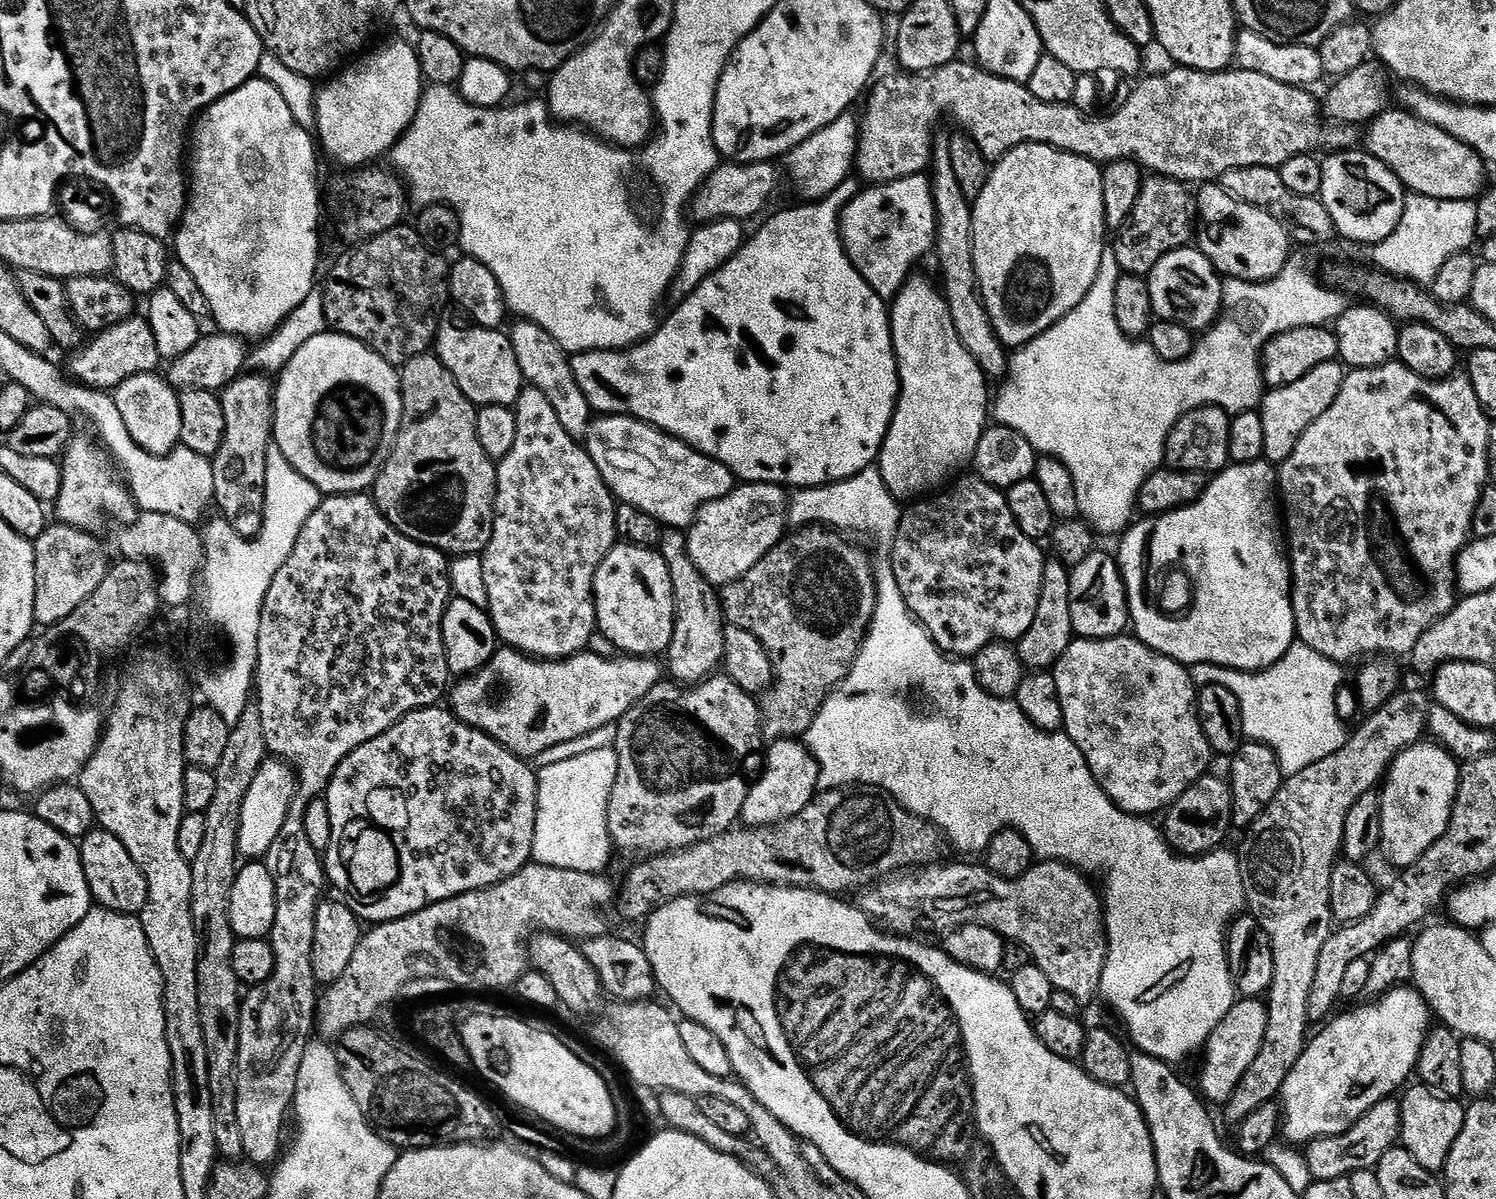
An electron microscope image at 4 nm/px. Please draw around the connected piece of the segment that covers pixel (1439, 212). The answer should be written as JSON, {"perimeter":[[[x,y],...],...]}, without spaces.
{"perimeter":[[[1409,195],[1404,202],[1402,222],[1381,244],[1371,249],[1372,260],[1379,271],[1389,277],[1401,276],[1416,284],[1431,285],[1433,278],[1442,270],[1446,258],[1469,251],[1478,240],[1478,210],[1471,200],[1439,200],[1425,196]]]}

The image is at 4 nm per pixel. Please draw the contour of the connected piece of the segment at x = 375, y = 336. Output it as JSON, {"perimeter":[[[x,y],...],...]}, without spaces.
{"perimeter":[[[412,226],[386,230],[386,234],[380,234],[346,251],[333,266],[326,286],[322,288],[322,311],[328,322],[327,327],[361,341],[395,368],[402,368],[410,359],[429,351],[435,343],[440,319],[450,304],[449,261],[446,262],[446,258],[435,249],[426,247]]]}

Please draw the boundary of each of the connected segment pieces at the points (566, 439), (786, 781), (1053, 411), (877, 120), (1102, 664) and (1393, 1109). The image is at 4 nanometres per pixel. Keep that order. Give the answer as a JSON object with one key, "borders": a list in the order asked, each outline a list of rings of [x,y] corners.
{"borders":[[[[526,386],[520,391],[520,396],[514,405],[514,411],[518,418],[518,435],[514,441],[514,447],[510,454],[506,454],[504,460],[496,464],[496,513],[492,519],[494,534],[488,543],[488,549],[482,553],[485,574],[485,590],[488,595],[487,614],[492,619],[492,625],[496,631],[501,645],[516,648],[526,656],[541,660],[567,660],[569,656],[578,656],[589,647],[592,635],[597,635],[596,627],[596,575],[598,566],[610,554],[610,550],[618,543],[616,535],[616,510],[618,501],[606,486],[602,474],[598,474],[598,466],[590,458],[587,447],[581,441],[575,440],[570,434],[566,434],[566,426],[558,418],[554,406],[550,406],[550,398],[542,394],[542,390]]],[[[799,739],[777,740],[771,746],[764,773],[757,784],[749,787],[748,797],[740,811],[740,820],[750,828],[771,828],[794,818],[794,814],[806,810],[820,788],[820,768]]],[[[1308,248],[1293,249],[1286,266],[1270,281],[1248,283],[1242,279],[1226,278],[1223,284],[1223,302],[1219,320],[1195,341],[1192,353],[1185,360],[1182,362],[1166,362],[1162,358],[1158,358],[1158,354],[1151,344],[1132,340],[1126,334],[1122,334],[1122,330],[1118,330],[1118,318],[1114,318],[1114,289],[1118,287],[1118,278],[1122,273],[1118,266],[1118,258],[1112,251],[1106,250],[1102,254],[1102,266],[1098,266],[1098,275],[1094,278],[1094,286],[1090,286],[1090,290],[1086,290],[1086,298],[1083,302],[1074,306],[1074,310],[1070,310],[1070,314],[1062,317],[1057,324],[1050,326],[1050,330],[1046,330],[1038,338],[1034,338],[1028,344],[1025,344],[1023,348],[1015,349],[1011,353],[1012,361],[1008,364],[1008,377],[1005,378],[1000,393],[997,396],[995,393],[994,396],[995,423],[1010,430],[1018,430],[1018,434],[1022,434],[1022,438],[1026,438],[1026,442],[1030,442],[1030,446],[1034,446],[1040,456],[1053,456],[1064,463],[1066,470],[1070,470],[1070,474],[1074,478],[1074,490],[1078,490],[1080,516],[1087,520],[1097,533],[1103,534],[1105,532],[1108,536],[1114,535],[1113,537],[1123,533],[1133,523],[1134,515],[1132,516],[1132,512],[1137,511],[1136,499],[1146,482],[1146,478],[1150,478],[1150,474],[1157,472],[1164,464],[1164,451],[1166,450],[1168,435],[1170,430],[1174,430],[1178,418],[1182,418],[1187,412],[1195,408],[1205,408],[1208,404],[1215,404],[1217,408],[1221,408],[1223,412],[1229,414],[1257,411],[1256,380],[1258,384],[1258,369],[1262,364],[1265,345],[1278,333],[1286,333],[1292,329],[1325,327],[1339,320],[1342,311],[1342,303],[1340,304],[1342,294],[1339,289],[1329,288],[1319,280],[1317,275],[1314,276],[1311,252],[1313,251]]],[[[951,60],[942,67],[935,68],[934,71],[927,74],[921,73],[905,73],[890,74],[882,80],[877,79],[873,88],[869,91],[866,101],[866,112],[861,117],[860,127],[860,146],[856,150],[855,171],[859,177],[869,185],[888,184],[890,181],[901,180],[904,177],[917,176],[925,173],[931,165],[932,149],[935,147],[936,134],[934,130],[938,120],[944,114],[955,114],[958,125],[963,131],[967,132],[972,141],[978,146],[982,152],[982,156],[988,160],[990,164],[995,164],[1002,159],[1010,149],[1016,148],[1022,144],[1046,144],[1052,148],[1058,149],[1060,152],[1072,152],[1078,157],[1084,157],[1087,160],[1094,161],[1101,166],[1107,163],[1116,163],[1119,160],[1129,160],[1135,157],[1134,153],[1140,154],[1138,162],[1143,169],[1149,173],[1158,176],[1169,176],[1171,180],[1178,180],[1185,185],[1203,186],[1209,182],[1219,181],[1222,174],[1226,174],[1232,168],[1249,168],[1250,166],[1266,166],[1267,168],[1275,168],[1279,170],[1290,158],[1295,156],[1307,156],[1309,154],[1319,153],[1319,148],[1328,148],[1327,150],[1352,150],[1357,147],[1356,144],[1361,143],[1362,132],[1356,126],[1327,126],[1325,117],[1322,115],[1322,108],[1319,103],[1312,101],[1312,92],[1303,88],[1291,88],[1282,82],[1274,82],[1274,78],[1266,78],[1266,74],[1254,74],[1253,72],[1241,72],[1239,70],[1225,70],[1222,72],[1196,72],[1193,68],[1181,68],[1172,66],[1169,72],[1164,72],[1161,76],[1150,76],[1132,88],[1132,99],[1130,108],[1123,108],[1106,117],[1091,117],[1085,115],[1084,112],[1078,111],[1074,104],[1056,104],[1042,102],[1041,99],[1034,97],[1030,93],[1026,84],[1020,84],[1008,79],[1002,79],[996,75],[989,74],[983,67],[978,67],[963,60]]],[[[1121,634],[1102,640],[1076,638],[1066,650],[1066,654],[1062,654],[1062,658],[1058,658],[1051,673],[1058,686],[1058,702],[1062,702],[1062,714],[1064,715],[1062,731],[1072,739],[1074,746],[1078,746],[1078,750],[1082,750],[1082,758],[1086,758],[1086,766],[1090,766],[1098,786],[1102,786],[1102,790],[1123,812],[1130,816],[1145,818],[1151,817],[1153,815],[1151,812],[1163,813],[1178,798],[1182,798],[1182,794],[1186,794],[1186,790],[1191,784],[1198,782],[1201,776],[1209,771],[1208,763],[1214,760],[1214,753],[1212,747],[1206,742],[1206,734],[1200,725],[1200,715],[1196,712],[1198,689],[1192,682],[1191,671],[1185,665],[1179,664],[1177,660],[1172,660],[1169,656],[1163,656],[1162,653],[1147,648],[1132,634]]],[[[1389,1098],[1375,1104],[1348,1132],[1312,1140],[1305,1147],[1304,1153],[1313,1180],[1333,1181],[1334,1178],[1349,1177],[1358,1170],[1375,1169],[1382,1155],[1397,1145],[1400,1128],[1400,1101]]]]}

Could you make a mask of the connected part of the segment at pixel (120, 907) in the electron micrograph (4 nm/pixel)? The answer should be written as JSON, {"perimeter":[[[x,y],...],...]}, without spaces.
{"perimeter":[[[93,830],[79,841],[80,857],[86,874],[86,882],[92,891],[93,901],[101,908],[109,908],[112,912],[124,912],[134,916],[144,911],[148,901],[148,887],[142,870],[130,858],[130,850],[118,842],[114,834],[103,830]]]}

